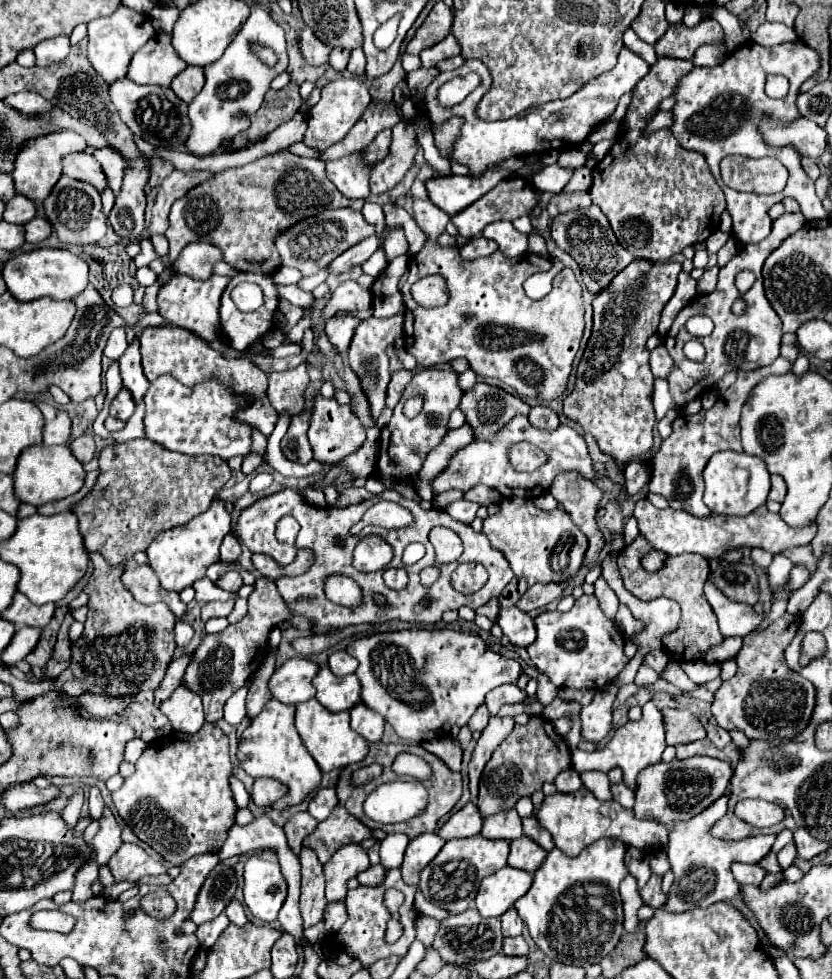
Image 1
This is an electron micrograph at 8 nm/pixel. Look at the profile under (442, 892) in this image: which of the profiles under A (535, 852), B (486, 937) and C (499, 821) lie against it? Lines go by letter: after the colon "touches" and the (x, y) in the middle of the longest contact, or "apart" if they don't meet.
A: touches (508, 853)
B: touches (462, 911)
C: touches (493, 839)

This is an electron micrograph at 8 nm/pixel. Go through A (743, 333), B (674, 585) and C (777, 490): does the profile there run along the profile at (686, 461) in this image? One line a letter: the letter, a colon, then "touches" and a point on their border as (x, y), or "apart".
A: touches (759, 366)
B: apart
C: apart

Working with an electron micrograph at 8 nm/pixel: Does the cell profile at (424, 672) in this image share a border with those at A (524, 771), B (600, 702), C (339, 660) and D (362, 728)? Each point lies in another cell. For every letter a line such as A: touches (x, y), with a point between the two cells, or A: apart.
A: apart
B: apart
C: touches (351, 655)
D: touches (374, 710)

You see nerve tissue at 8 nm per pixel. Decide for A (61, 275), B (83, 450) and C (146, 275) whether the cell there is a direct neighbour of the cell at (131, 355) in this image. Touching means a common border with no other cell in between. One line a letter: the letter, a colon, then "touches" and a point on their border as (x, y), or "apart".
A: apart
B: apart
C: apart

